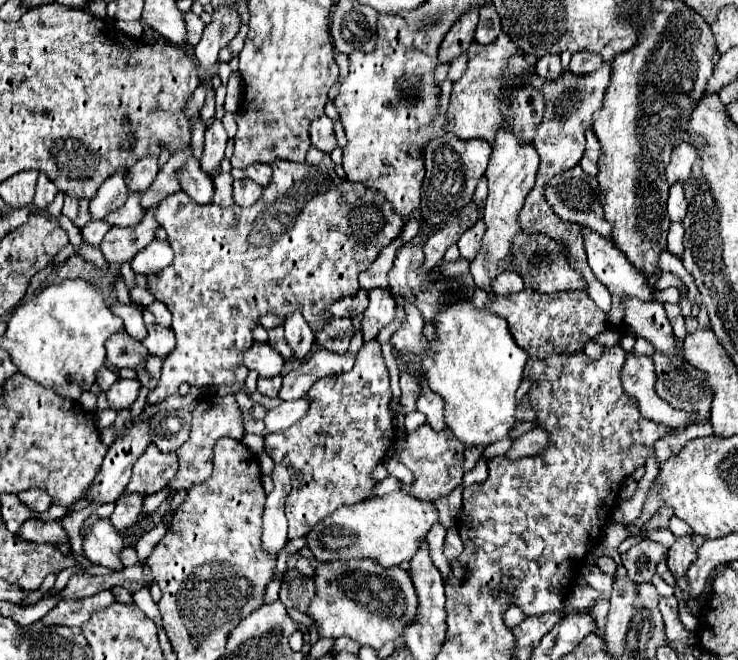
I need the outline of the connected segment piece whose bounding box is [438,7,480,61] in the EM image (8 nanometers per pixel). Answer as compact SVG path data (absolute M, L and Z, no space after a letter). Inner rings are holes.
M470 7L454 25L452 29L446 33L442 45L440 45L440 61L452 61L456 55L460 55L462 51L468 49L468 45L474 39L474 31L478 25L478 17L480 17L480 7Z

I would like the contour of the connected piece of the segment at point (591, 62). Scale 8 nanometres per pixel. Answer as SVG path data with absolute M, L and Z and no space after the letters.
M580 51L580 53L572 55L568 69L576 75L586 75L586 73L596 71L600 67L600 63L602 63L602 59L598 55L592 55L590 51Z

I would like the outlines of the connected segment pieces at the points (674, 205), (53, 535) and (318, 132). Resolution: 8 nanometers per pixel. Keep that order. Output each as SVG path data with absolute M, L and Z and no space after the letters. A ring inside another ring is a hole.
M680 183L670 187L670 195L668 195L668 215L670 221L682 221L684 219L684 211L686 211L686 199L684 199L684 187Z
M28 519L18 533L22 539L32 541L32 543L66 543L66 531L60 521L38 521L38 519Z
M322 115L320 119L314 119L310 123L310 137L312 137L312 145L330 153L336 147L336 135L332 129L332 119Z

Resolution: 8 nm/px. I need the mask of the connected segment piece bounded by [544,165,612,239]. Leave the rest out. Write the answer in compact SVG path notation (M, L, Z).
M580 165L572 167L570 171L564 171L556 177L552 177L544 189L544 195L548 199L548 203L552 205L552 209L556 211L556 215L564 221L574 221L580 223L588 229L592 229L594 233L610 239L612 237L612 223L608 223L604 219L604 193L600 193L600 183L596 181L596 177L588 175L582 171Z

